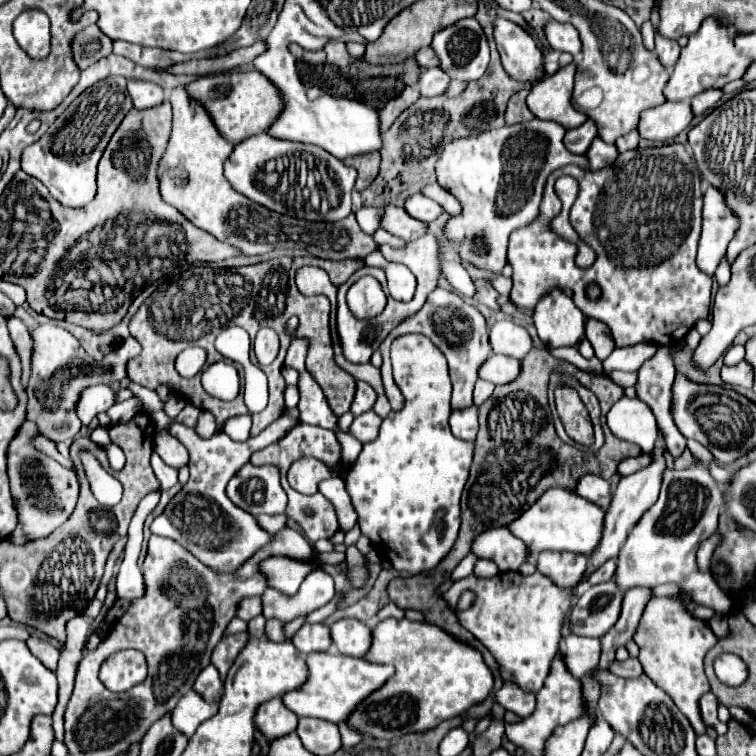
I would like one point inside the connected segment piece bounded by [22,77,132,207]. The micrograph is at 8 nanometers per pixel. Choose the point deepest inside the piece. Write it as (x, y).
(65, 157)

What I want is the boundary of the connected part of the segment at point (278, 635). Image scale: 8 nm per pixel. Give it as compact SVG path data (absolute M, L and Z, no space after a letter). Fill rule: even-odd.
M268 619L268 621L266 621L266 635L268 635L268 639L272 639L274 643L276 643L276 641L286 641L284 621L280 621L280 619Z

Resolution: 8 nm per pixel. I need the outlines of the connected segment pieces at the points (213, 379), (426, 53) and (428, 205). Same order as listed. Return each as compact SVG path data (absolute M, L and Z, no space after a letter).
M214 363L202 373L202 387L220 401L232 401L240 391L239 373L230 363Z
M422 47L420 51L416 51L414 59L420 67L438 67L438 59L430 47Z
M416 193L416 195L410 195L406 201L404 201L404 209L410 217L418 219L418 221L434 221L440 213L442 213L442 207L438 203L434 203L432 199Z

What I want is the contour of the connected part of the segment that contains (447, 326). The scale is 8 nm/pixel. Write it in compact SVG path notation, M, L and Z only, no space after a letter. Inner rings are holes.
M438 287L428 295L424 307L416 315L404 319L396 329L390 331L390 335L380 345L380 353L382 353L382 359L384 359L380 371L382 371L386 397L388 397L394 411L398 411L402 407L402 393L396 387L394 379L390 377L390 343L392 343L392 339L396 339L398 335L404 335L404 333L426 335L446 355L452 382L451 408L456 409L456 407L472 405L472 389L474 389L474 383L478 379L478 367L492 353L492 347L488 343L488 325L486 325L482 313L476 307L462 301L456 293Z

